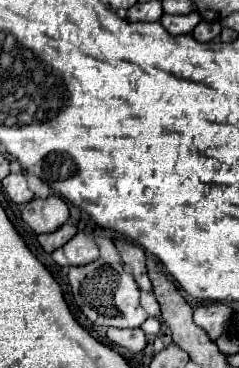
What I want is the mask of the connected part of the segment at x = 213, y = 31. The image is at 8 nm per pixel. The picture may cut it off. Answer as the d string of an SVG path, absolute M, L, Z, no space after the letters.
M200 21L194 31L192 31L192 37L200 43L208 43L208 41L214 41L218 35L220 35L222 27L218 21Z

